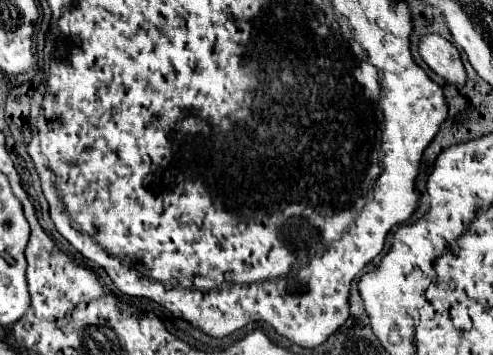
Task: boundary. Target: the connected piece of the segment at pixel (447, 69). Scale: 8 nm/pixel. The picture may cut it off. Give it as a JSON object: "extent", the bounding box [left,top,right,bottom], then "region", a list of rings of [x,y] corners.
{"extent":[419,33,467,85],"region":[[[429,33],[419,39],[419,55],[421,59],[445,81],[461,85],[467,79],[467,73],[463,69],[459,51],[453,43],[445,41],[441,35]]]}

